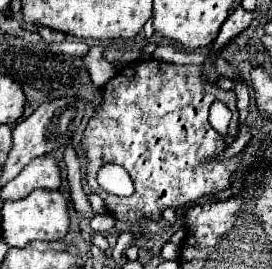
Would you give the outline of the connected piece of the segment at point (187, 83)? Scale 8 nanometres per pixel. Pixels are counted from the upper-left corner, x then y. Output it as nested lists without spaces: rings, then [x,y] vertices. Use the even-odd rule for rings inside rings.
[[[159,60],[131,62],[131,64],[127,64],[125,68],[121,68],[121,72],[117,72],[117,74],[101,88],[101,96],[103,96],[101,106],[99,106],[99,110],[95,112],[95,118],[89,122],[89,126],[87,126],[87,130],[85,130],[83,148],[85,148],[85,152],[87,152],[87,182],[89,182],[89,186],[91,186],[91,190],[101,196],[101,200],[105,202],[105,206],[107,206],[107,210],[109,210],[109,214],[111,214],[113,218],[119,218],[119,220],[123,220],[123,222],[127,222],[127,220],[139,220],[139,218],[157,222],[157,220],[161,218],[163,210],[167,210],[167,208],[183,208],[185,204],[189,204],[189,202],[193,202],[193,200],[197,200],[197,198],[201,198],[201,196],[205,196],[205,194],[215,194],[215,192],[227,190],[227,188],[231,186],[231,178],[233,178],[233,174],[235,174],[235,170],[237,170],[239,156],[223,158],[223,160],[221,160],[221,154],[223,154],[225,148],[227,148],[227,146],[225,146],[225,136],[211,128],[211,124],[209,124],[209,106],[211,106],[215,100],[219,100],[219,102],[223,102],[223,104],[233,112],[233,118],[231,118],[227,136],[235,138],[237,132],[239,132],[239,112],[237,112],[237,106],[235,106],[237,98],[235,98],[235,92],[233,92],[233,90],[223,90],[223,88],[219,88],[217,84],[207,84],[207,82],[203,82],[203,80],[201,80],[201,66],[179,66],[179,64],[159,62]],[[105,162],[115,162],[115,164],[123,166],[123,168],[131,174],[131,178],[133,178],[133,182],[135,182],[135,194],[133,194],[133,196],[129,196],[129,198],[119,198],[119,196],[113,196],[113,194],[109,194],[109,192],[105,192],[105,190],[97,184],[97,172],[99,172],[99,168],[101,168]]]

